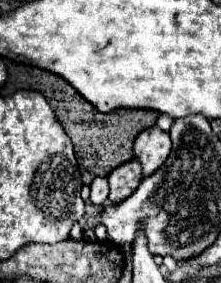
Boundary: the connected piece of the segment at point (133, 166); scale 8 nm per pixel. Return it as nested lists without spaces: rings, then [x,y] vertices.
[[[133,158],[133,160],[129,160],[129,162],[121,164],[121,166],[117,166],[107,176],[109,188],[111,188],[109,202],[117,204],[117,202],[125,200],[127,196],[131,196],[135,192],[135,188],[139,186],[141,178],[143,178],[143,170],[141,170],[141,164],[139,164],[137,158]]]

